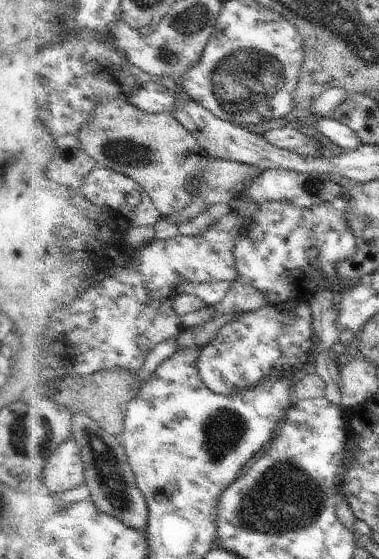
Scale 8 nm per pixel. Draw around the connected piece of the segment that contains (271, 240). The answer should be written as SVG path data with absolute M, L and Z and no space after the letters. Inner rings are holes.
M243 198L233 202L235 213L252 220L238 236L234 250L239 276L237 282L259 289L269 305L280 306L289 301L311 302L316 294L323 291L344 289L347 284L340 275L342 263L353 259L359 252L355 230L349 226L349 218L341 206L333 203L313 208L300 207L285 201L252 203Z

